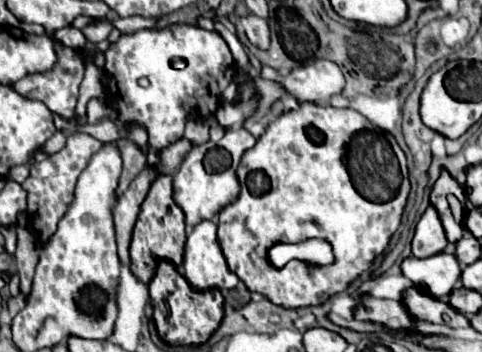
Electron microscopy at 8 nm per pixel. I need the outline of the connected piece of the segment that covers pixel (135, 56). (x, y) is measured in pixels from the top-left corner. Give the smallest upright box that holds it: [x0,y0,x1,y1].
[106,25,236,165]

